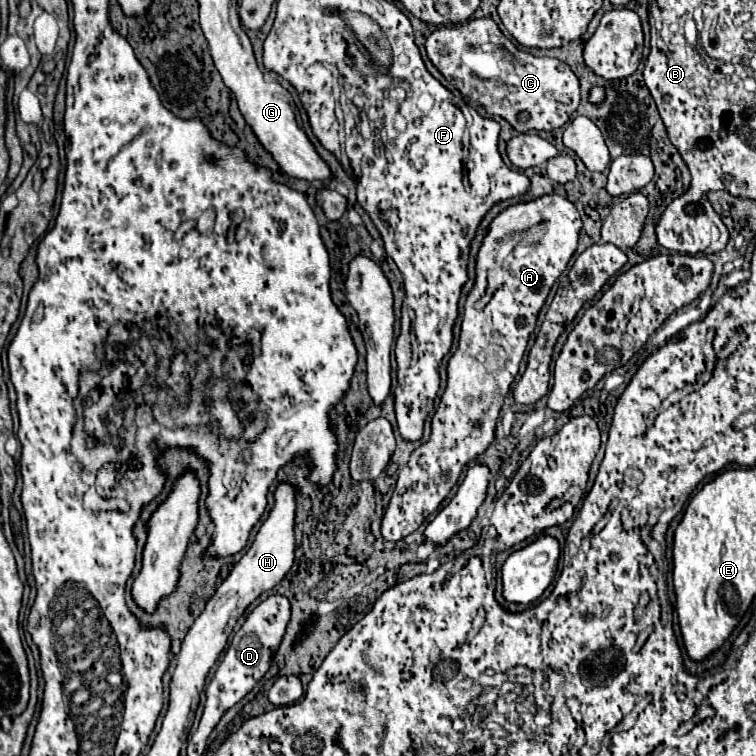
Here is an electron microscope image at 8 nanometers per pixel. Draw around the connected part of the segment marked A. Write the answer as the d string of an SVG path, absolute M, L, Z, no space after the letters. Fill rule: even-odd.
M548 194L532 202L522 202L500 212L482 242L476 262L476 284L468 296L464 308L464 322L460 332L458 350L448 362L448 386L440 398L440 406L432 418L430 440L416 448L408 464L400 470L396 490L382 518L382 536L390 542L398 542L404 536L418 530L418 526L442 504L460 478L464 466L478 454L484 454L494 440L496 420L510 384L518 376L522 356L528 346L528 338L536 328L538 314L550 294L550 288L558 276L566 270L572 254L578 246L582 220L572 202L558 194Z

